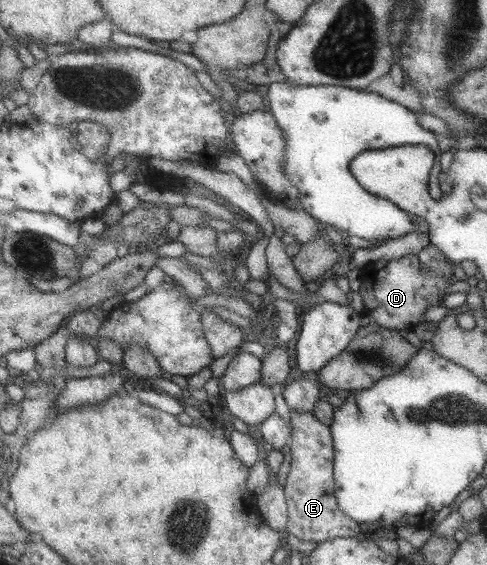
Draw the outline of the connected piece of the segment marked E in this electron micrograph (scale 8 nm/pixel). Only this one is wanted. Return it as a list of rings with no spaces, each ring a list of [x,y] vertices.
[[[311,411],[289,412],[292,430],[290,435],[290,456],[291,464],[283,485],[283,493],[286,501],[287,520],[285,532],[292,534],[298,540],[304,542],[324,542],[333,538],[350,538],[358,534],[358,523],[349,519],[343,512],[340,512],[336,498],[334,498],[333,480],[333,441],[328,425],[321,423],[314,417]]]

